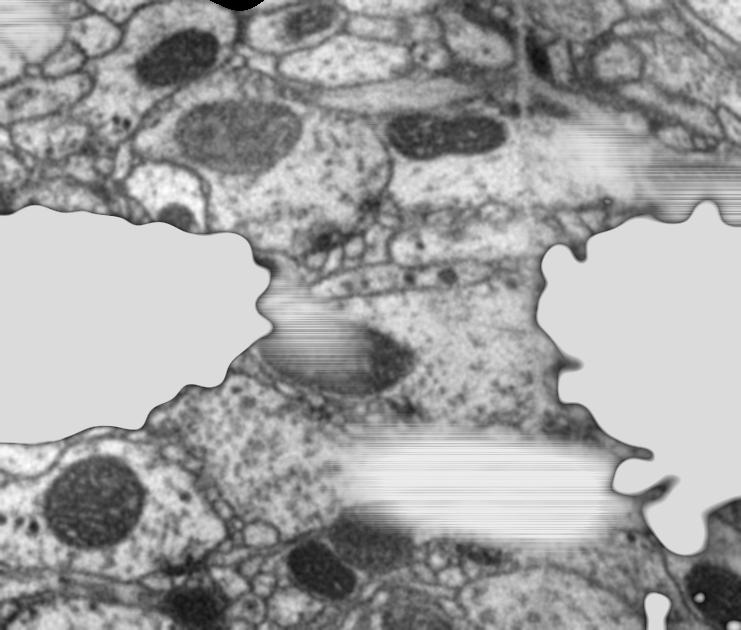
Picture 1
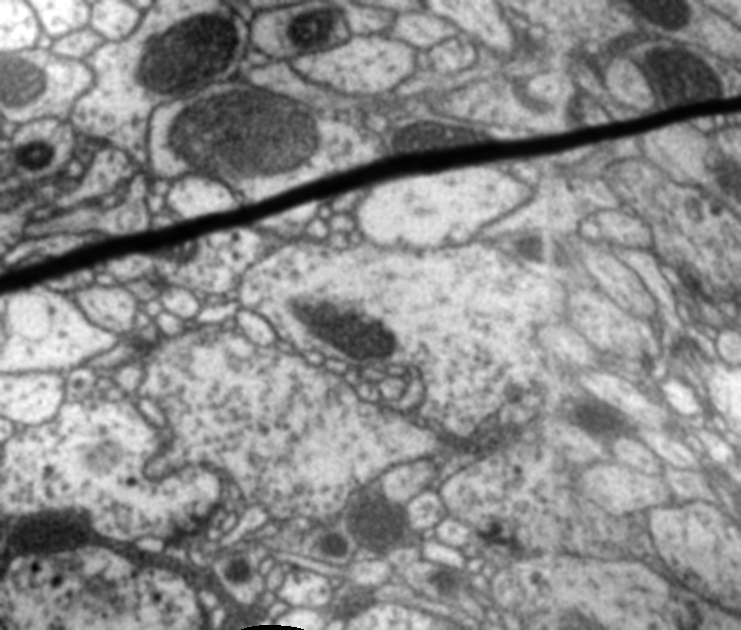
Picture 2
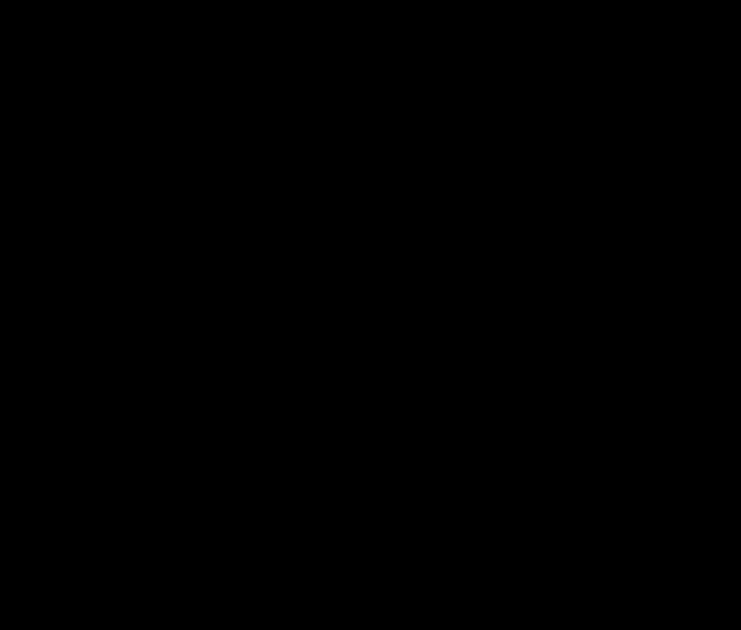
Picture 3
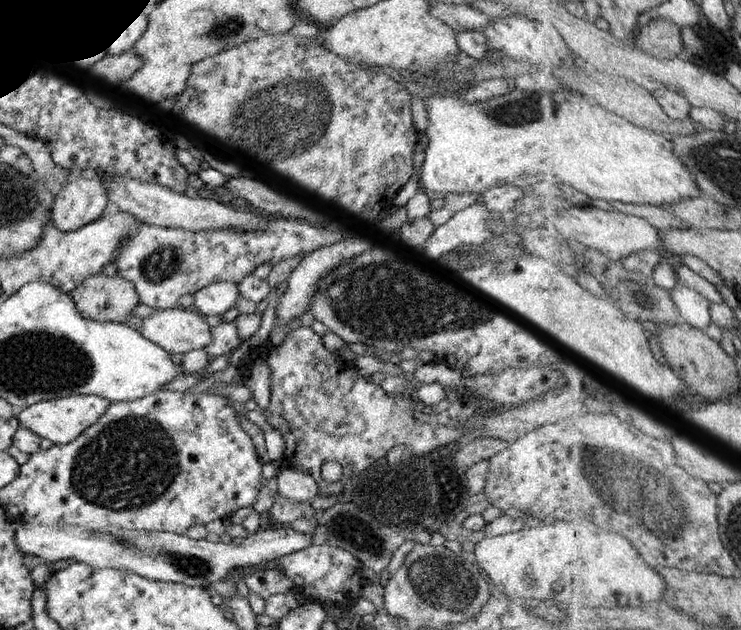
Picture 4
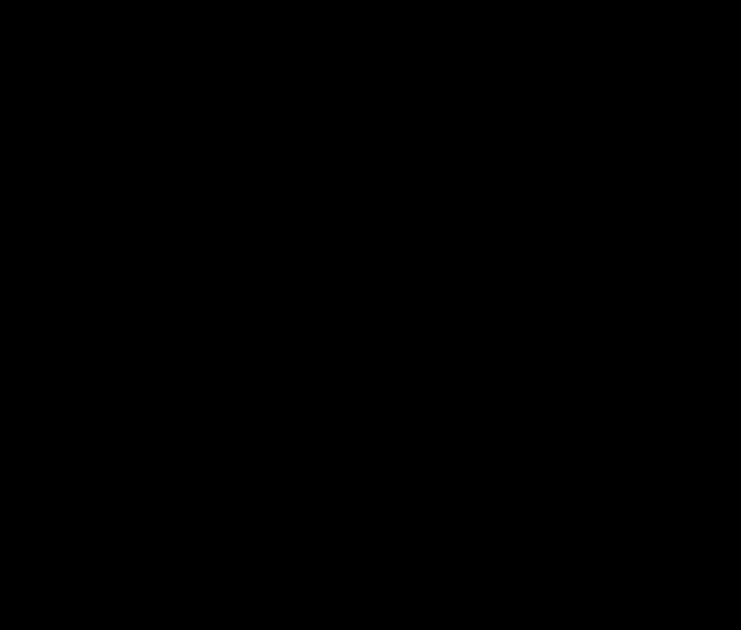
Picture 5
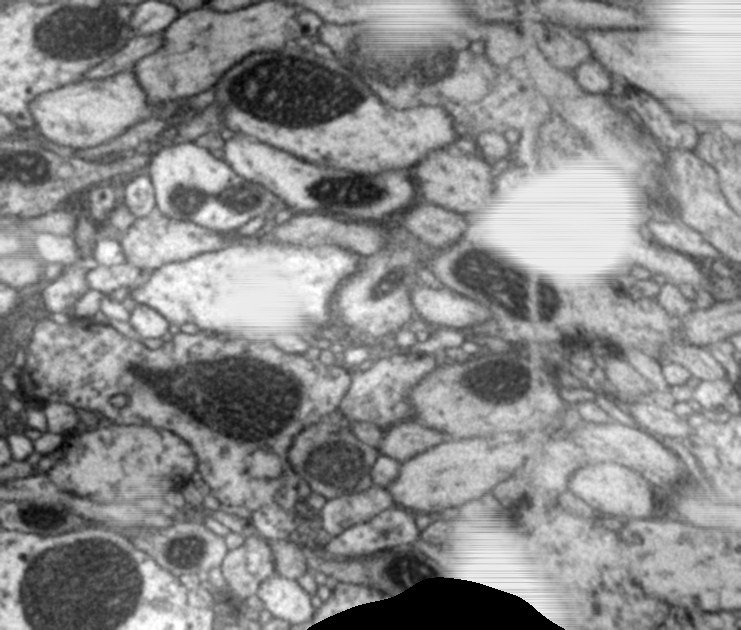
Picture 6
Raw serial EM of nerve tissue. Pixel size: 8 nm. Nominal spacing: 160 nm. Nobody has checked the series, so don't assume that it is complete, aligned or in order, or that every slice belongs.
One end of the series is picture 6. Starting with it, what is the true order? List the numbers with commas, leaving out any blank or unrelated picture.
6, 2, 1, 4

